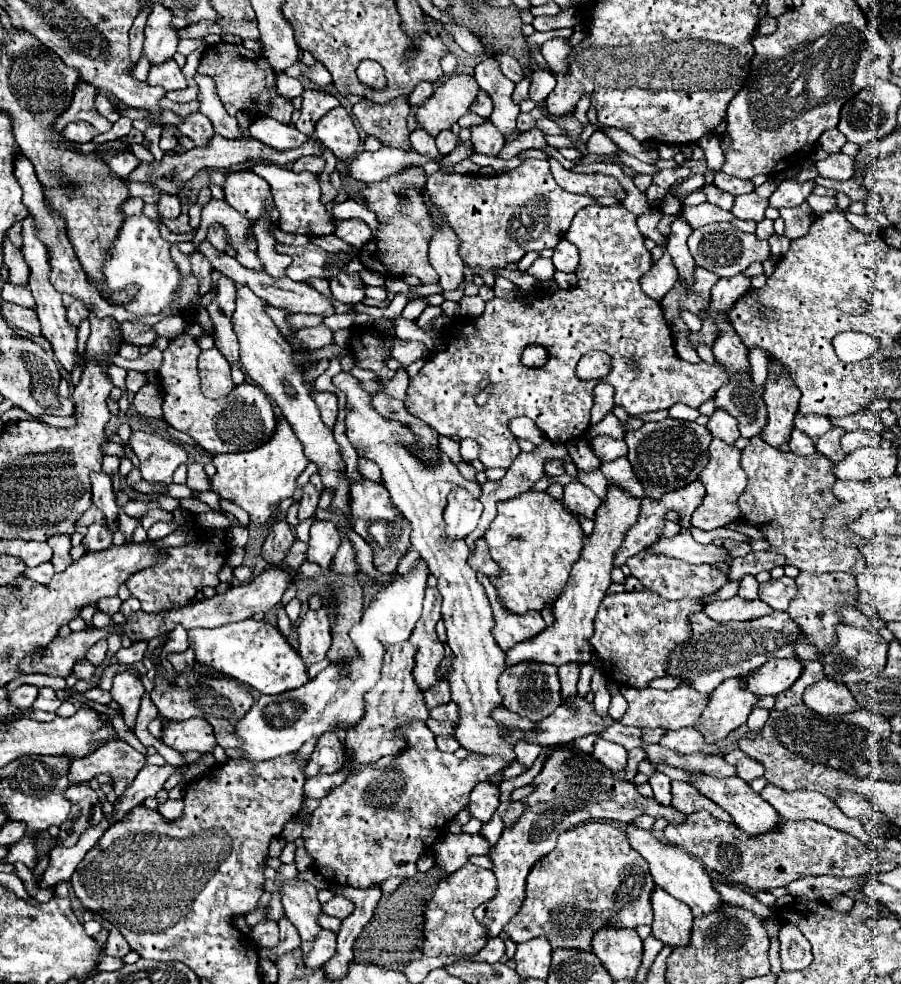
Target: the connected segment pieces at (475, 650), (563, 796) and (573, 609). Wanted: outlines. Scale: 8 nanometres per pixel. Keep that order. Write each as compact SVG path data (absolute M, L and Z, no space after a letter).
M338 372L332 378L332 384L346 394L346 436L358 456L364 456L376 462L384 476L384 488L388 490L394 506L410 520L412 524L412 546L426 560L430 572L438 578L438 590L442 594L442 618L446 622L448 646L452 648L456 660L450 674L452 700L460 706L460 722L456 726L456 740L470 752L478 754L500 754L508 762L516 758L510 744L502 742L500 734L506 730L502 724L490 718L494 706L502 704L498 694L498 676L504 672L504 652L496 646L492 630L496 626L490 602L486 598L484 586L476 580L476 572L468 566L468 546L462 540L444 542L444 506L446 496L452 488L464 486L476 498L480 496L480 484L464 480L452 460L436 448L436 462L424 464L414 456L416 434L402 424L392 422L380 416L372 408L372 394L362 388L362 382L350 372Z
M556 744L550 748L540 776L536 776L530 786L532 792L522 800L524 814L512 826L504 828L498 844L490 852L490 860L494 862L492 870L498 878L498 892L494 898L476 908L476 920L480 920L480 926L488 930L488 938L500 936L508 920L518 914L524 902L526 876L532 864L554 850L556 840L562 832L574 828L580 822L592 820L618 820L628 824L640 814L650 814L654 818L662 816L668 822L684 820L682 812L674 810L672 806L660 806L656 800L640 796L632 782L618 780L614 772L608 770L602 762L596 762L592 754L568 744Z
M608 486L608 498L596 510L596 520L594 520L596 526L590 536L592 542L588 542L588 546L582 548L580 560L572 568L572 574L564 592L560 594L560 598L556 598L552 606L554 624L542 630L540 634L536 634L534 638L524 640L514 648L506 650L506 666L514 666L520 662L542 662L542 664L560 666L566 662L592 660L592 646L588 644L588 638L592 636L592 630L594 630L594 618L602 598L606 596L606 590L612 584L610 572L612 572L614 556L624 542L626 530L636 524L638 514L640 514L640 500L632 498L630 494L626 494L616 486Z

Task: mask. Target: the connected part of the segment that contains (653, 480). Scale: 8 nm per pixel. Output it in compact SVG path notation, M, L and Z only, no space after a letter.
M666 418L662 422L646 422L642 428L628 432L624 442L628 444L628 460L644 486L646 498L660 500L666 492L684 488L698 480L700 470L704 470L708 464L708 446L712 436L708 428L700 426L698 422Z

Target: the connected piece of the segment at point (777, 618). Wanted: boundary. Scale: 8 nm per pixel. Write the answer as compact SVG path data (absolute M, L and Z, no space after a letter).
M696 612L692 614L690 622L692 638L682 646L676 646L676 650L670 656L668 674L678 674L682 680L692 682L692 686L702 694L710 694L726 678L750 674L752 670L756 670L756 666L762 666L772 658L794 658L796 644L808 642L808 638L800 634L800 628L796 626L796 622L792 622L790 614L786 612L770 612L768 616L756 618L752 622L728 624L714 622L704 612Z

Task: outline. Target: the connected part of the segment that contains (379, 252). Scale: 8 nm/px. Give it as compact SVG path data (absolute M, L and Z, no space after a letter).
M408 168L402 174L388 178L384 182L360 186L358 194L368 202L368 210L376 212L380 222L380 234L374 238L376 242L368 242L360 250L360 260L366 268L392 276L414 274L421 284L439 282L439 277L436 277L434 268L428 262L428 242L432 238L432 226L430 214L420 198L424 180L426 176L422 168Z

